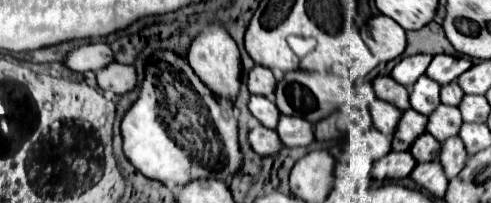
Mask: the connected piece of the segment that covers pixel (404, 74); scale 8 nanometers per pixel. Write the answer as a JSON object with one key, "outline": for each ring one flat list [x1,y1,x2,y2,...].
{"outline":[[414,54,414,56,406,56,402,58,390,72,390,76,402,84,404,88,410,88,424,72,426,72,426,66,430,64,432,56,430,54]]}

